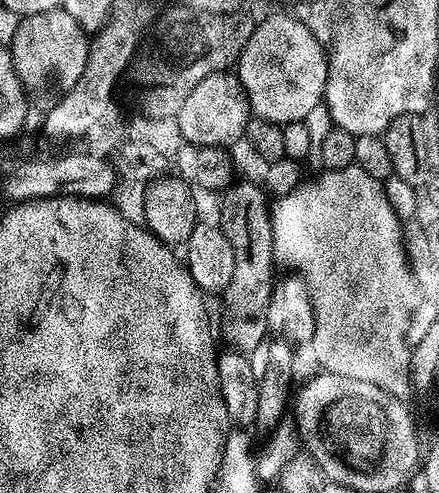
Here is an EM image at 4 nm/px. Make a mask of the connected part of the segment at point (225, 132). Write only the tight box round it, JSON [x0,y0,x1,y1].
[176,73,251,147]

